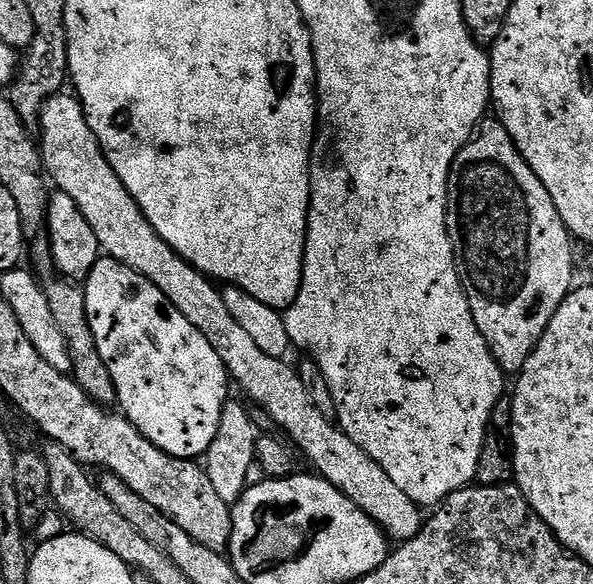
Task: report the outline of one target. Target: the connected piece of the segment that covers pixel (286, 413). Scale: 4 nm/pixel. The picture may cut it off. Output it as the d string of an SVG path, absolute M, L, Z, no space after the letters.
M58 94L46 100L41 111L41 161L45 164L48 179L54 185L57 183L59 191L67 194L87 218L98 239L100 251L110 260L131 266L131 270L143 274L159 286L159 290L163 290L175 310L179 310L179 314L183 314L183 318L187 318L187 322L191 322L191 326L195 326L195 330L199 330L203 338L215 346L215 354L219 354L225 363L232 383L236 387L238 384L258 404L257 408L286 432L284 435L292 441L298 453L305 452L306 458L317 467L314 468L316 475L351 498L351 502L355 502L363 514L370 516L390 541L404 542L415 538L423 523L419 505L407 498L407 494L403 494L403 490L387 478L387 470L372 460L330 417L319 414L311 398L307 398L301 373L294 365L292 368L282 358L271 358L271 354L263 354L263 350L255 346L251 334L247 334L247 330L243 330L243 326L227 314L227 306L221 297L222 289L198 268L192 268L178 252L167 246L167 242L163 242L163 238L159 238L135 198L131 198L123 182L119 182L115 170L111 170L111 162L107 162L89 119L85 117L85 107L76 95L65 95Z

